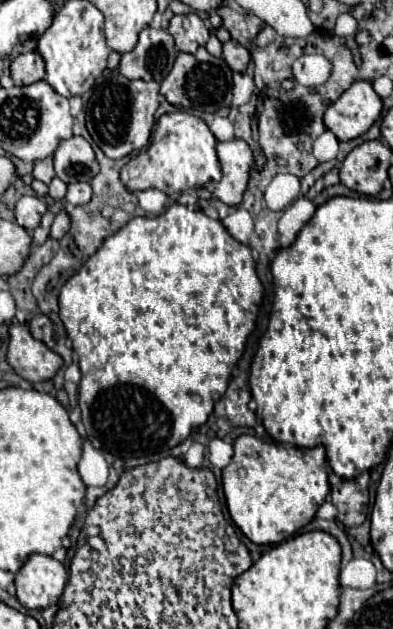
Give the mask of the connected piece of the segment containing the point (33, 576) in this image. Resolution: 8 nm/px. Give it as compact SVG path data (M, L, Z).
M30 554L16 572L16 598L24 608L48 608L58 604L68 582L62 562L46 554Z

